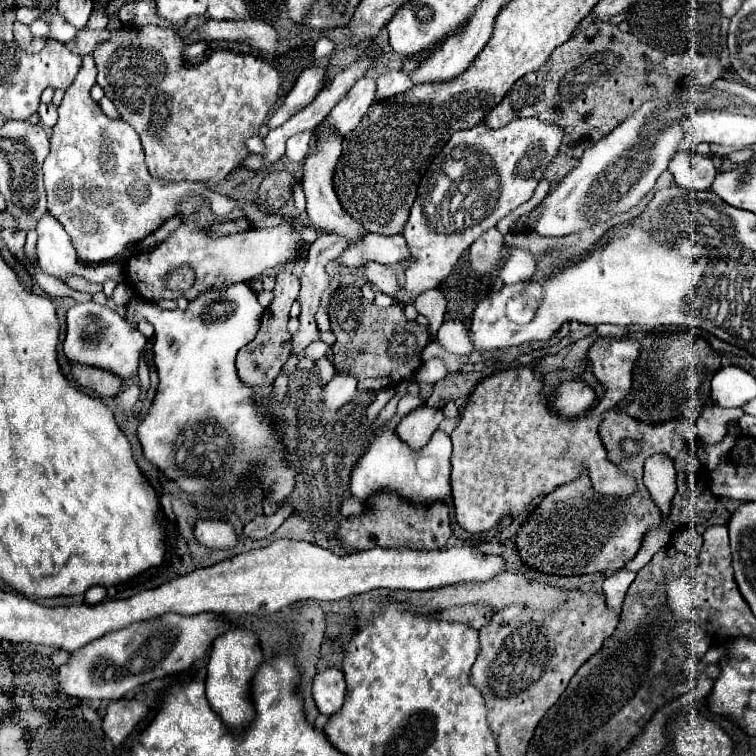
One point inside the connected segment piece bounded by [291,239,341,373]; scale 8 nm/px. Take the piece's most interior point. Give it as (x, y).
(314, 281)

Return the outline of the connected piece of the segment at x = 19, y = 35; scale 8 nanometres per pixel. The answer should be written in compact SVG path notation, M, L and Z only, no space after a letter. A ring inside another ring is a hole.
M19 21L15 23L15 41L17 41L17 45L19 45L23 51L27 51L27 53L37 53L37 51L41 51L43 45L47 43L47 39L35 39L35 37L31 35L29 27L23 25L23 23L19 23Z

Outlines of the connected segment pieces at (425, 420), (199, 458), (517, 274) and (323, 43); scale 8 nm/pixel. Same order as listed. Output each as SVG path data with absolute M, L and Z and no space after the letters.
M421 405L413 413L409 413L397 427L395 435L411 449L417 451L425 447L431 439L431 435L437 431L439 423L443 421L443 415L437 415L437 409L431 409L427 405Z
M233 283L223 289L203 291L201 297L189 301L187 309L159 309L157 303L131 299L125 315L133 321L149 321L155 327L155 365L159 373L159 389L149 415L139 425L139 441L145 457L173 479L183 491L193 495L221 495L235 491L249 471L261 479L261 495L269 503L285 503L295 487L295 469L285 463L285 449L275 423L271 423L255 405L253 389L239 381L235 355L241 347L255 339L259 331L263 307L255 291L247 283Z
M511 251L509 259L499 271L503 283L519 283L523 279L530 279L535 273L536 261L527 251Z
M321 37L317 43L315 43L315 59L319 61L321 57L329 57L333 55L333 49L335 49L335 43L327 37Z

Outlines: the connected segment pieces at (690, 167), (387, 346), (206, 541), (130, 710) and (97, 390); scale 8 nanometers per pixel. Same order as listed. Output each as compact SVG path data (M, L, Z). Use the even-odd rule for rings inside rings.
M681 151L669 163L669 171L679 187L689 191L707 191L717 175L717 169L709 157L699 157L691 151Z
M343 285L331 295L329 309L329 321L331 329L337 337L337 343L333 345L333 365L341 373L349 373L359 381L359 389L363 391L381 391L387 387L397 387L403 379L409 379L421 365L421 353L429 341L427 327L421 327L415 321L405 319L403 309L399 303L393 303L387 309L377 309L371 301L361 297L359 287Z
M197 519L193 525L195 539L209 549L229 549L239 543L239 537L229 521Z
M137 699L113 701L103 717L103 731L113 741L113 745L119 747L147 713L149 707L143 701Z
M71 365L73 377L75 381L87 389L93 391L97 397L115 397L123 385L123 381L109 373L109 371L101 371L95 367L81 367L81 365Z

